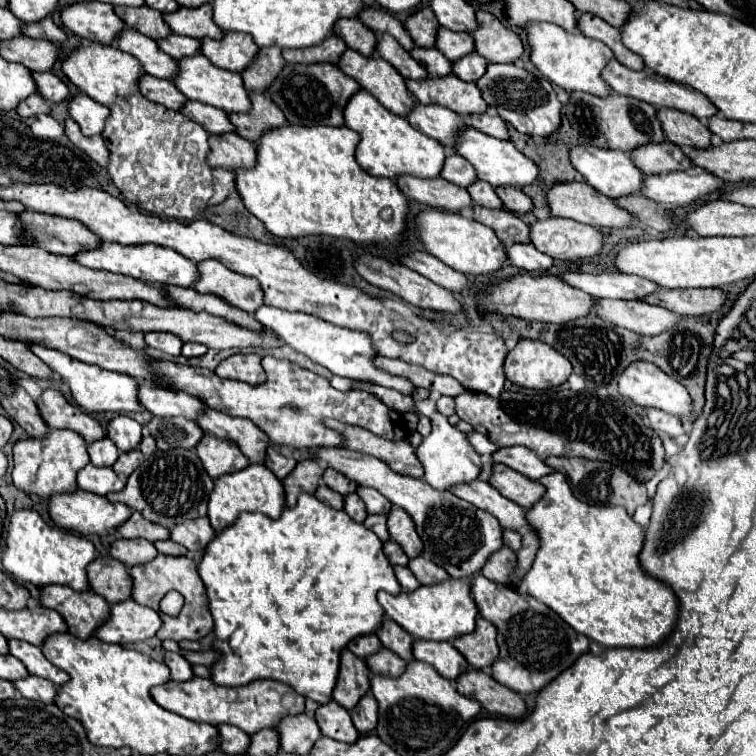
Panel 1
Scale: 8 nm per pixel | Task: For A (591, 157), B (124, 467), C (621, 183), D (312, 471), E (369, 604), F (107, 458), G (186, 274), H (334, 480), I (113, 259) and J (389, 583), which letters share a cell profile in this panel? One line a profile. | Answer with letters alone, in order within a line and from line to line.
A C
B
D
E J
F
G I
H

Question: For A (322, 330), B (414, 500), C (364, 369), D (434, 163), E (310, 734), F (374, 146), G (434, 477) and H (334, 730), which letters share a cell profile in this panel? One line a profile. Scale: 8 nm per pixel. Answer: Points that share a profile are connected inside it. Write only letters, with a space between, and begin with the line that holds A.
A C
B
D F
E
G
H

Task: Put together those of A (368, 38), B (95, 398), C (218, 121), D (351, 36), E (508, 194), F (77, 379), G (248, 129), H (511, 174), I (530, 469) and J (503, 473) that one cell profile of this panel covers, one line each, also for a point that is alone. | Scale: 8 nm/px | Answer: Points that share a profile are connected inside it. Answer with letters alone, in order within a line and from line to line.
A D
B F
C
E
G
H
I
J

